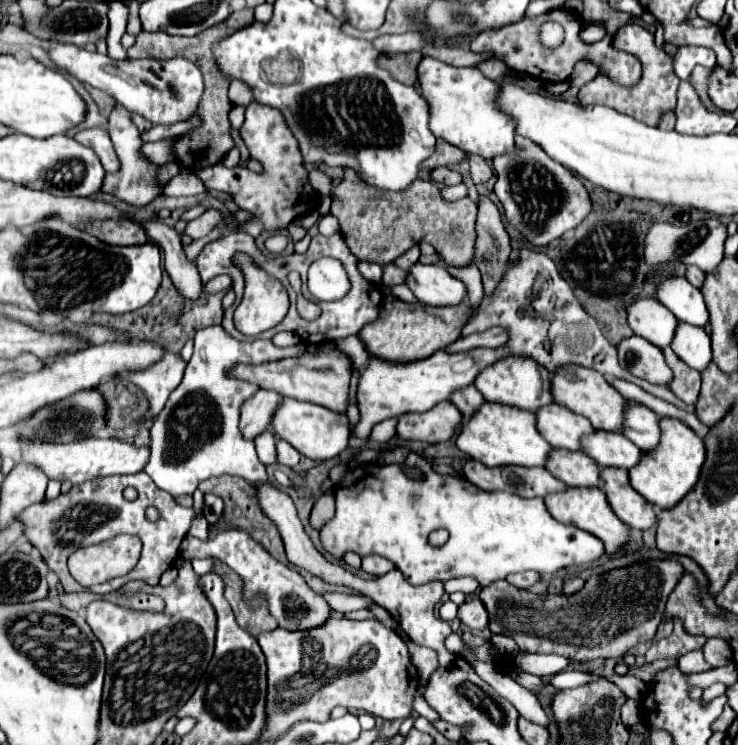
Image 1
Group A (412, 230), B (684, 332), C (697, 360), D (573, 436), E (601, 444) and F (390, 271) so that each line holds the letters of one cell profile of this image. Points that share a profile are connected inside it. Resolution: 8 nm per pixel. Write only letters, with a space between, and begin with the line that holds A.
A
B C
D
E
F

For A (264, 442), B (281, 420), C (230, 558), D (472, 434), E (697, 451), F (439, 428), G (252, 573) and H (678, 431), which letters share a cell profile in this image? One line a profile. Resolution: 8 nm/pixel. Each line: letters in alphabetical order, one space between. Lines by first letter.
A
B
C G
D
E H
F

